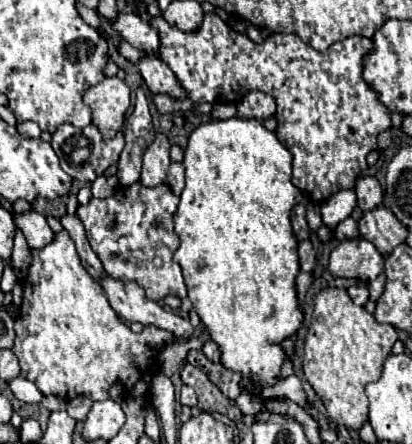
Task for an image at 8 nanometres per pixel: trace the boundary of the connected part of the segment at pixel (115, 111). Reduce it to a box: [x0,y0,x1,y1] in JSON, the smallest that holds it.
[84,76,130,138]

